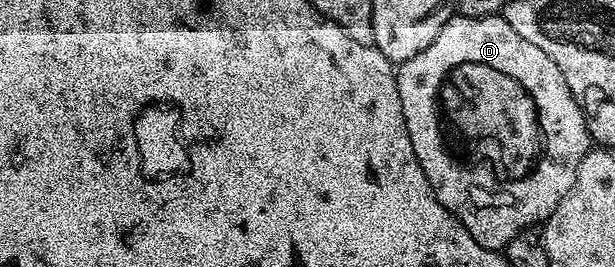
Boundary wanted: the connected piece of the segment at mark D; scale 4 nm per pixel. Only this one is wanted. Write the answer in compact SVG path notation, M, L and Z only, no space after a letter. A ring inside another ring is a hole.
M452 16L437 32L437 40L425 48L425 52L417 52L409 60L405 60L398 67L395 79L397 80L397 92L401 96L401 112L405 116L405 128L409 132L409 140L413 144L413 152L417 152L417 160L421 164L421 172L425 172L425 180L433 188L437 200L449 213L458 218L459 223L487 250L502 251L513 240L513 236L530 231L547 221L547 217L569 196L573 184L577 180L577 172L581 168L581 160L585 160L588 150L593 143L587 125L583 109L577 104L577 100L569 92L569 84L565 84L565 76L561 76L561 68L541 52L541 48L529 44L511 25L501 16L490 18L465 18Z

